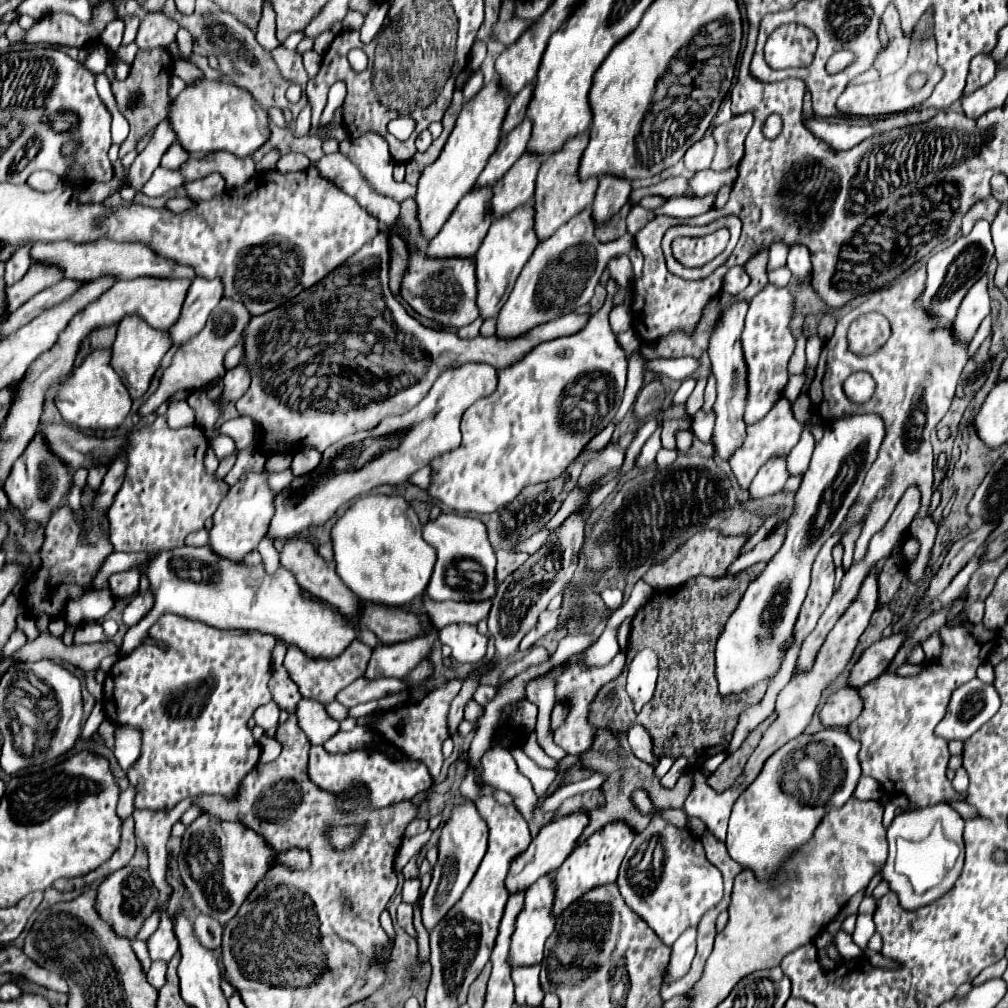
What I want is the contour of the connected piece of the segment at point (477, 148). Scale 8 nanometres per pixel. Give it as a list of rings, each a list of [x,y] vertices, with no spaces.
[[[489,82],[487,86],[483,86],[477,96],[463,104],[457,124],[449,140],[445,142],[439,158],[421,172],[415,202],[417,202],[417,220],[421,222],[421,234],[425,240],[437,236],[437,232],[447,222],[459,200],[475,186],[477,176],[481,174],[489,156],[495,152],[499,144],[501,122],[505,118],[507,106],[509,106],[507,92],[503,92],[503,88],[499,88],[497,82]]]

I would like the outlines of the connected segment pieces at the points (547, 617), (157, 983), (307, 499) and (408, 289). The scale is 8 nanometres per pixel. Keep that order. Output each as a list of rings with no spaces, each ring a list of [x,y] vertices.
[[[545,610],[545,612],[539,616],[537,626],[535,626],[535,628],[521,640],[519,650],[529,650],[539,638],[543,638],[547,632],[555,630],[555,626],[557,626],[557,616],[559,616],[559,610],[557,610],[557,612],[549,612],[549,610]]]
[[[159,962],[159,964],[151,964],[149,972],[147,972],[147,980],[159,990],[165,984],[165,972],[167,972],[167,962]]]
[[[465,364],[461,368],[449,368],[445,370],[437,382],[433,384],[433,388],[427,392],[427,396],[409,412],[405,412],[403,416],[391,416],[385,418],[377,428],[369,430],[369,432],[361,432],[361,436],[349,436],[343,438],[335,444],[331,444],[323,454],[321,454],[321,464],[317,466],[317,470],[303,474],[303,476],[295,476],[293,482],[275,494],[273,500],[273,520],[269,524],[269,532],[267,536],[271,536],[271,540],[291,540],[297,538],[303,530],[315,528],[315,526],[323,526],[341,504],[349,502],[351,498],[357,498],[361,494],[367,494],[371,488],[379,486],[379,484],[401,484],[407,482],[407,478],[411,474],[415,474],[417,470],[421,470],[423,466],[429,466],[431,460],[455,450],[461,442],[461,418],[465,414],[465,410],[475,404],[477,400],[491,396],[495,392],[497,386],[497,370],[493,366],[487,364]]]
[[[411,246],[413,256],[409,270],[403,278],[401,296],[411,304],[415,312],[425,318],[437,320],[449,328],[461,328],[471,324],[477,316],[477,288],[475,288],[475,260],[473,258],[445,258],[445,260],[427,260],[417,254],[415,246]]]

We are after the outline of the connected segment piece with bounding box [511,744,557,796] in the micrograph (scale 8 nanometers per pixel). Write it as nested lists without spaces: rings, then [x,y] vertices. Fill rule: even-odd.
[[[513,744],[513,746],[511,746],[511,754],[513,754],[513,758],[515,758],[515,762],[517,762],[519,770],[521,770],[521,774],[525,774],[525,776],[531,780],[533,790],[535,790],[539,796],[545,794],[545,792],[549,790],[551,782],[553,782],[555,776],[557,776],[555,770],[539,768],[539,766],[523,752],[521,744]]]

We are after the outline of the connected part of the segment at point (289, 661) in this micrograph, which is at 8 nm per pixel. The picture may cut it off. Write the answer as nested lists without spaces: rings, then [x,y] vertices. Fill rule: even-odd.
[[[353,640],[339,656],[335,658],[309,658],[305,652],[301,652],[301,648],[287,648],[287,656],[285,656],[285,668],[289,670],[291,678],[297,682],[301,696],[305,698],[313,698],[321,704],[331,704],[335,702],[335,696],[349,686],[357,676],[361,676],[367,668],[367,662],[371,658],[371,648],[359,640]]]

